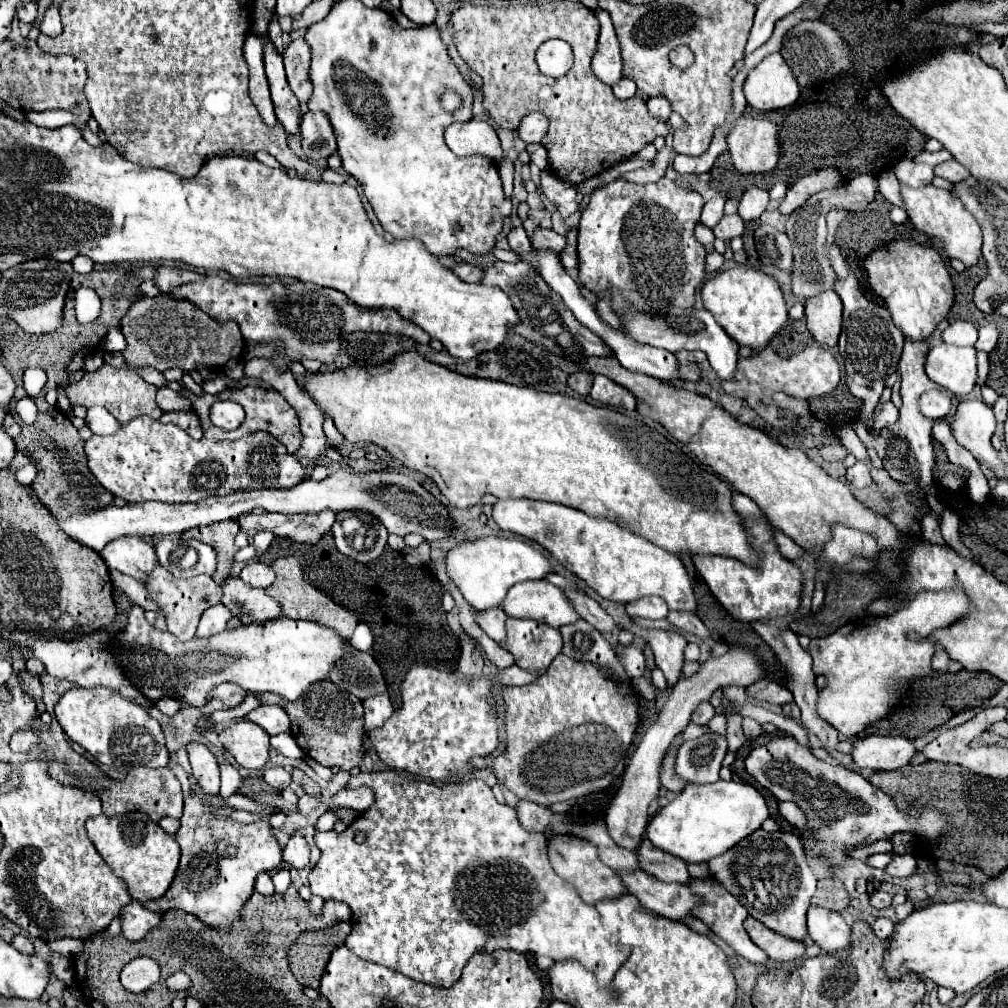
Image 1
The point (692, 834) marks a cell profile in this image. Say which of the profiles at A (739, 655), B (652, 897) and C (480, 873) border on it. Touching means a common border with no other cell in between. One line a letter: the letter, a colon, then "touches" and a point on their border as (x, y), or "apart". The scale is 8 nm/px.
A: touches (645, 828)
B: apart
C: apart

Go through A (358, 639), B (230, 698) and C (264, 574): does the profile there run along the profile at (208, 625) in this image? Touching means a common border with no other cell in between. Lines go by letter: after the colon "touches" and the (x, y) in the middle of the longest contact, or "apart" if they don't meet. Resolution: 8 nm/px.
A: apart
B: apart
C: apart

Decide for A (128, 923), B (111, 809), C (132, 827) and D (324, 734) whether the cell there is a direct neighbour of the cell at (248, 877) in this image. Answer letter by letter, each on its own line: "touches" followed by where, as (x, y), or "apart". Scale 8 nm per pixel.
A: touches (150, 910)
B: touches (182, 809)
C: touches (174, 874)
D: apart

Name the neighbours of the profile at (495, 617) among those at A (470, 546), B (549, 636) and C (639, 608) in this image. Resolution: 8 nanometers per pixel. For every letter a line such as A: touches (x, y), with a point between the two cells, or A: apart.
A: touches (488, 609)
B: touches (505, 629)
C: apart

